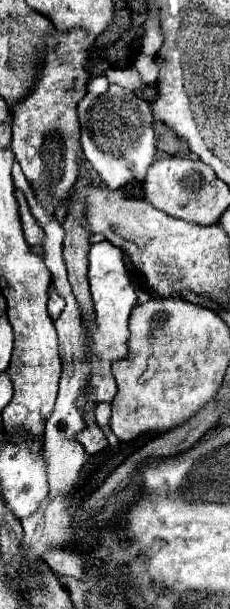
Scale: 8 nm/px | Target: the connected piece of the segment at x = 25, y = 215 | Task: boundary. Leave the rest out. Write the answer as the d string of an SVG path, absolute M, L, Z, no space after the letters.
M16 190L16 200L20 204L20 220L22 220L22 230L24 230L24 236L26 236L26 242L30 246L40 246L42 244L42 238L44 238L44 232L40 228L40 224L34 220L28 204L26 204L26 198L20 190Z

